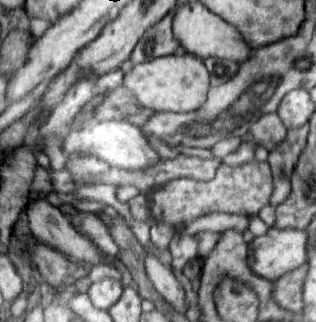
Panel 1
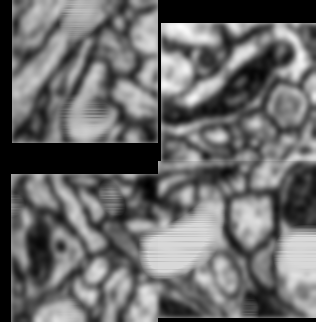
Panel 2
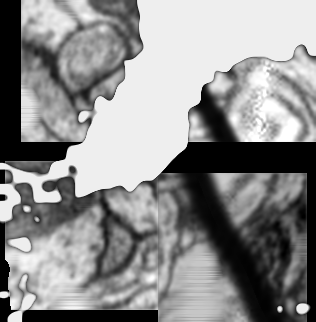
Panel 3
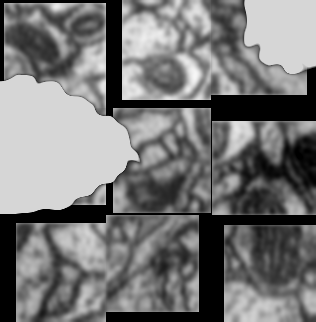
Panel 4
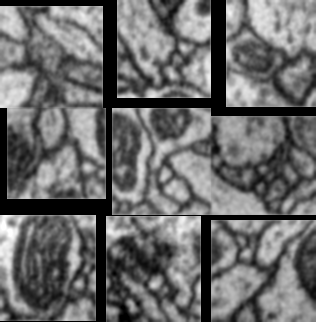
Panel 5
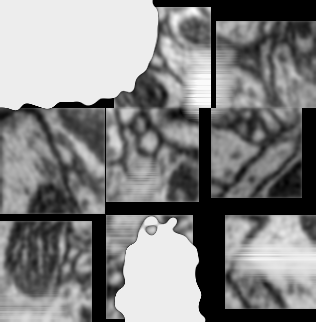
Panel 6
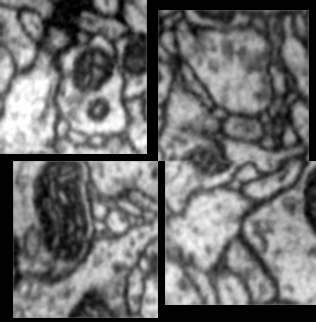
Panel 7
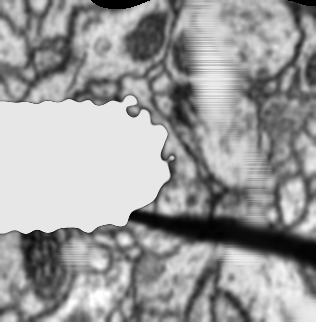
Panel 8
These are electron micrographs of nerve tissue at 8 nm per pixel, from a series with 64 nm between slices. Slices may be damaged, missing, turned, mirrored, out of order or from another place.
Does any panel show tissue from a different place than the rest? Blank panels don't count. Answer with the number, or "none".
none

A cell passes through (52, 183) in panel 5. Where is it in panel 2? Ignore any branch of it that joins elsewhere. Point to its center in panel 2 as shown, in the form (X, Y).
(49, 255)

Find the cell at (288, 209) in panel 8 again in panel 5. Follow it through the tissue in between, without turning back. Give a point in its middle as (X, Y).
(307, 166)

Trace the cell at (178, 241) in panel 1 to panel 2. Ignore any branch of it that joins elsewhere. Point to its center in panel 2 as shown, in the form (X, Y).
(166, 212)

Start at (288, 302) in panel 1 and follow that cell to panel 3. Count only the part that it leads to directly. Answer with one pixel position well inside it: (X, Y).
(120, 241)

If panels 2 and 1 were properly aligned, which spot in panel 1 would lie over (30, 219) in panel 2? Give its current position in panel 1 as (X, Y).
(32, 237)

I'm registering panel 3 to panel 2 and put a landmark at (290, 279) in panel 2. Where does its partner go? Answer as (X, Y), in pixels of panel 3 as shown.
(74, 256)

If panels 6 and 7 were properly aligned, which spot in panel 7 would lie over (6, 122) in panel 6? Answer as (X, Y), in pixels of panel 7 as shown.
(22, 102)

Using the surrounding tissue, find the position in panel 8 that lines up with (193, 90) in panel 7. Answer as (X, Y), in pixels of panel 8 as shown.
(186, 155)

